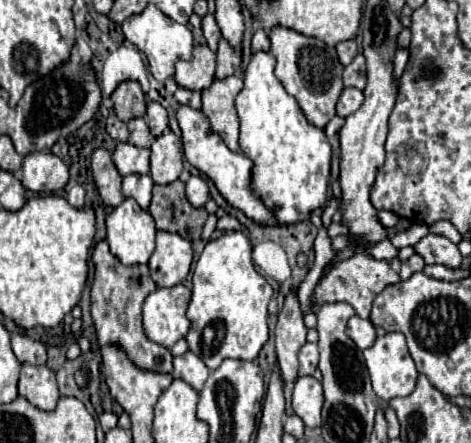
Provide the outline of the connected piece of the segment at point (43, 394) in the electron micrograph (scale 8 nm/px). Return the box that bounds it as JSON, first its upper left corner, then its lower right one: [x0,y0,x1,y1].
[19,365,59,411]

